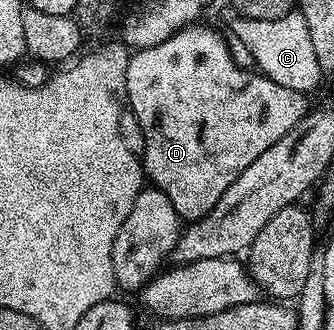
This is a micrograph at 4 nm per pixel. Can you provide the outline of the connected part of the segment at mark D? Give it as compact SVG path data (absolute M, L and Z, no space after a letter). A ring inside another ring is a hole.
M197 26L182 27L157 45L138 48L127 60L127 82L125 84L126 106L127 103L131 106L128 107L130 114L139 118L141 133L145 133L145 149L141 156L141 162L146 178L160 191L167 194L169 201L173 201L173 209L177 209L179 218L183 221L198 221L204 215L210 213L213 205L217 205L221 193L225 193L225 189L229 185L233 185L233 181L237 181L237 177L241 177L241 173L245 173L245 169L249 169L249 165L253 165L253 161L257 161L257 157L261 157L261 153L265 153L265 149L269 149L269 145L281 141L281 137L285 137L291 131L296 130L307 111L303 104L294 100L296 99L294 92L282 88L281 85L275 84L266 76L256 73L254 70L251 70L251 72L239 67L238 61L231 56L226 41L213 28Z

